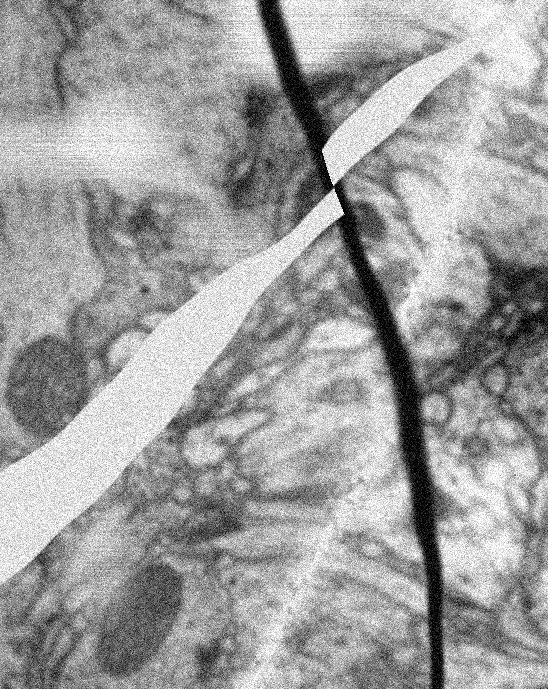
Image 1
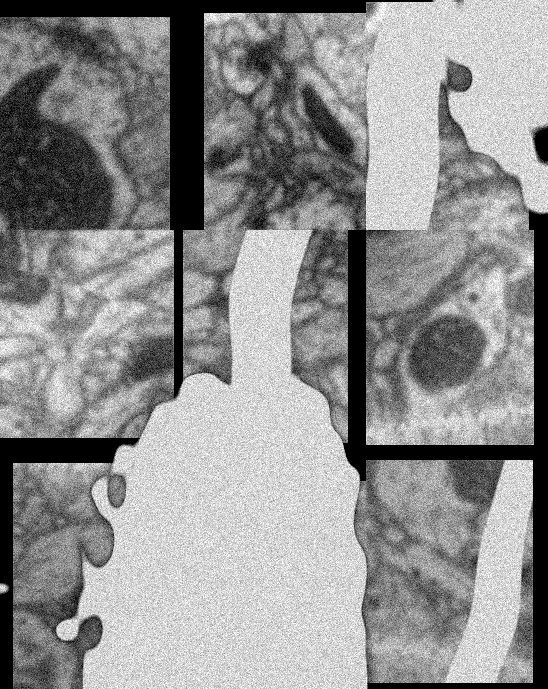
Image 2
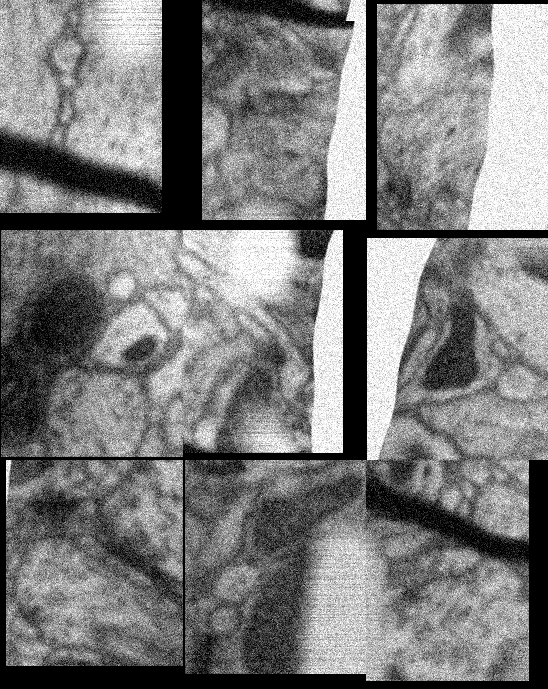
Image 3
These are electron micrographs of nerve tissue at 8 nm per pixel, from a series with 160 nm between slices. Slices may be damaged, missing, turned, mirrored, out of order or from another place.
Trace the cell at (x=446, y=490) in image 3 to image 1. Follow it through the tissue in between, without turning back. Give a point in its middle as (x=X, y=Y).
(x=440, y=344)

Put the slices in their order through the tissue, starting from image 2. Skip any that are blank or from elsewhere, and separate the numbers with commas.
2, 3, 1

